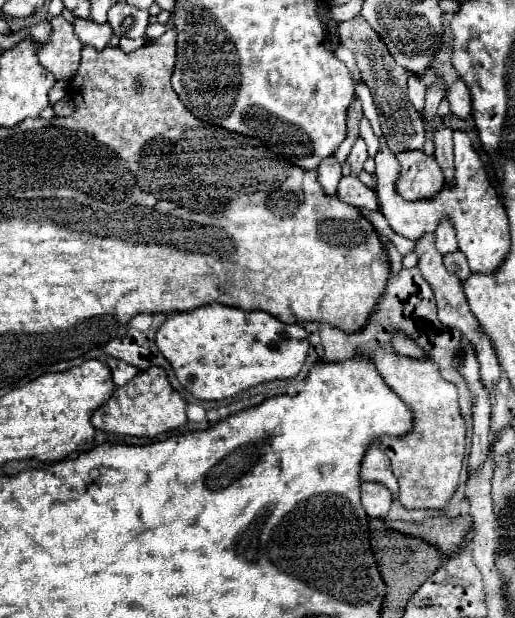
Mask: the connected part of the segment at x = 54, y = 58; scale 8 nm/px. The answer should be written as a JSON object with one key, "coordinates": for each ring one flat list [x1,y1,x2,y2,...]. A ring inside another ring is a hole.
{"coordinates":[[62,16,53,18,50,25,53,38,41,48,41,64,53,72,55,78,73,78,81,60,81,44,71,24]]}

